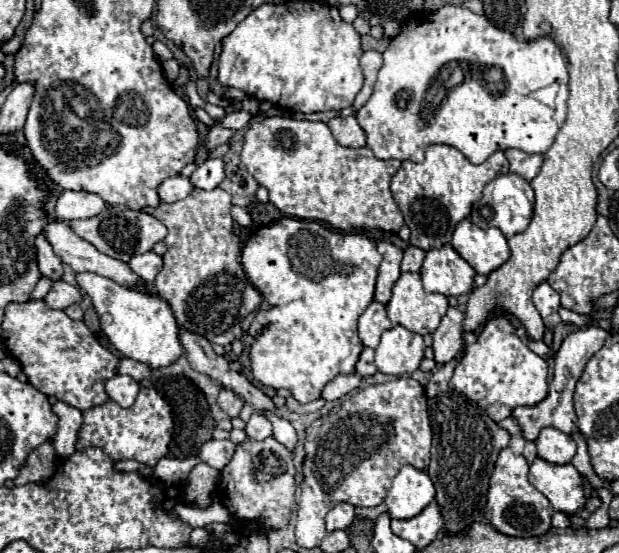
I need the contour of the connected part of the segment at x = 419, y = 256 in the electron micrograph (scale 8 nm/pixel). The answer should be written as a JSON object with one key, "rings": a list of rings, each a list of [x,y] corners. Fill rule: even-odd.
{"rings":[[[410,246],[410,248],[404,252],[402,272],[420,272],[422,262],[424,262],[424,256],[426,256],[426,252],[424,252],[424,250]]]}

